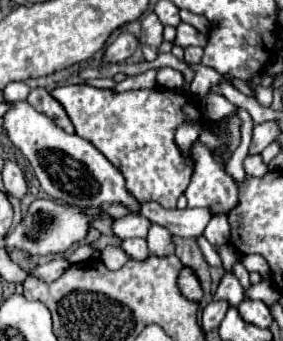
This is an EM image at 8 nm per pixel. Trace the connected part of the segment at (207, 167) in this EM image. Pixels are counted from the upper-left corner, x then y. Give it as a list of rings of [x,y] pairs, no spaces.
[[[204,143],[192,145],[192,177],[184,191],[188,207],[208,207],[214,214],[228,213],[238,203],[236,181],[212,159]]]

